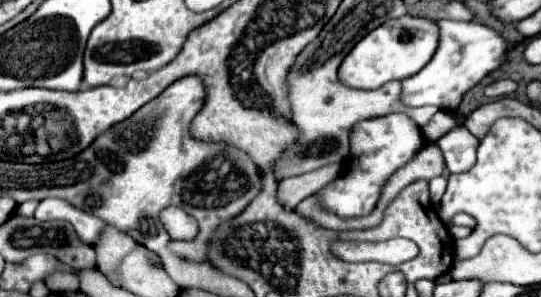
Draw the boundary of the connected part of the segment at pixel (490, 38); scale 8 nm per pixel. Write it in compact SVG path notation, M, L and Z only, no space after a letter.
M441 20L439 28L441 28L441 40L435 56L421 72L403 80L401 100L407 106L433 104L439 106L441 110L455 112L463 94L471 90L475 84L479 84L481 78L485 78L485 74L495 72L507 60L509 44L497 30L473 20L471 22Z

